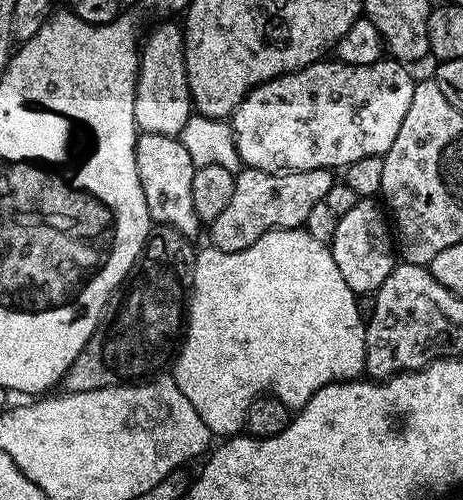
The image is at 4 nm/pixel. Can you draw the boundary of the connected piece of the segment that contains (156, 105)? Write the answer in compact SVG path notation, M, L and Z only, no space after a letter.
M161 21L157 28L150 33L149 36L144 36L143 42L140 44L139 50L141 52L141 60L139 61L139 69L137 70L137 92L135 93L135 121L137 122L138 132L144 133L150 131L151 133L159 133L160 135L172 135L174 137L180 136L184 126L191 116L191 100L189 98L189 82L187 81L187 69L185 68L185 32L180 26L177 27L173 21Z

